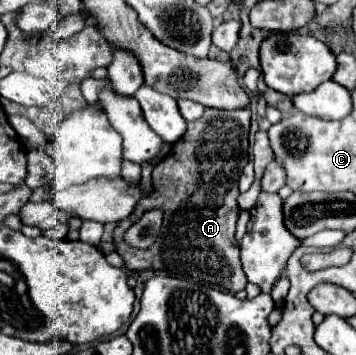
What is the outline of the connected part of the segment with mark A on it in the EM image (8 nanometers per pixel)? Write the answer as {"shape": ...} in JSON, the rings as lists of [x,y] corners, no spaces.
{"shape":[[[205,109],[203,117],[187,123],[185,135],[153,169],[155,193],[145,201],[139,201],[133,211],[135,219],[139,219],[143,211],[155,207],[165,213],[159,239],[147,251],[133,249],[123,243],[123,239],[115,241],[117,253],[133,273],[155,269],[231,293],[245,289],[247,279],[241,269],[239,251],[231,241],[239,215],[237,181],[243,167],[249,163],[249,123],[249,109]]]}

